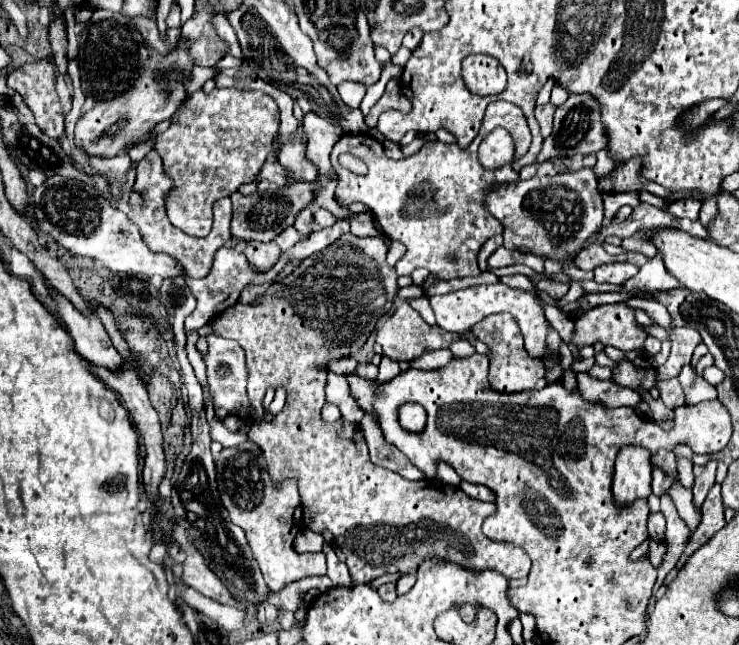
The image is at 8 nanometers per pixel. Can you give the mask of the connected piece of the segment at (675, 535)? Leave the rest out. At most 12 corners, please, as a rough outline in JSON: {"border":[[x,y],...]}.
{"border":[[662,497],[668,553],[658,567],[654,591],[676,567],[690,529],[672,499]]}

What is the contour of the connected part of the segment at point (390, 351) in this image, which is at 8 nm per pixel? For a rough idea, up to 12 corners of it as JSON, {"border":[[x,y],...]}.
{"border":[[402,303],[377,330],[386,357],[412,361],[458,333],[428,325]]}

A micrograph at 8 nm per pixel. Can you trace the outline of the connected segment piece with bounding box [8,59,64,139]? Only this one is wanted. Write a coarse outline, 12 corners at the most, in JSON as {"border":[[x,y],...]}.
{"border":[[40,59],[8,73],[52,139],[64,133],[54,63]]}

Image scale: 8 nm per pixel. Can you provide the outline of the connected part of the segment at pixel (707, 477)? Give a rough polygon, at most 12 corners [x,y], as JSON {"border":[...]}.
{"border":[[716,463],[694,465],[694,507],[716,483]]}

